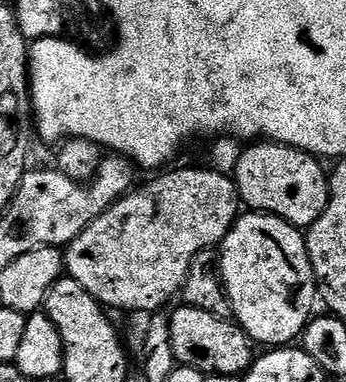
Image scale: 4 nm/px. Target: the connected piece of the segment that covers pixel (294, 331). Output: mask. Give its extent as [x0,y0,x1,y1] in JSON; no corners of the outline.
[220,213,319,349]

